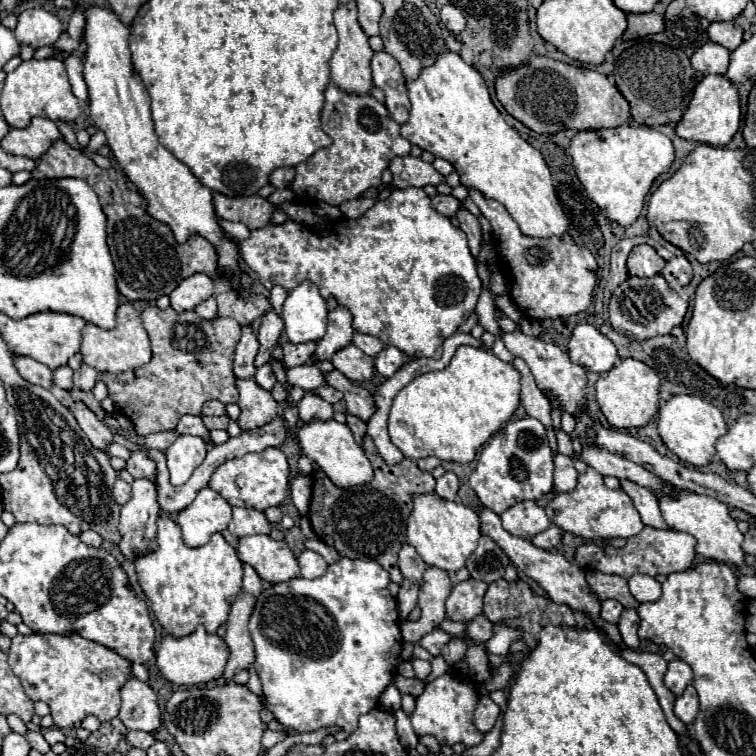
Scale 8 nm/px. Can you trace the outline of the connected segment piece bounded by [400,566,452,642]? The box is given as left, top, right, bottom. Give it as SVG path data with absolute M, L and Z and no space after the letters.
M428 566L420 584L420 596L418 596L418 604L422 608L422 616L416 622L406 622L400 626L402 630L402 638L404 642L416 642L420 640L420 636L424 636L424 632L434 630L444 618L446 618L446 608L444 602L450 596L452 590L452 582L446 570L436 568L436 566Z

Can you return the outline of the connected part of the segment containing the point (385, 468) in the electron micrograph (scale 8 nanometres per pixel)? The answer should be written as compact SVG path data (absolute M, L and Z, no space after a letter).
M364 436L362 448L372 462L374 478L364 486L338 488L330 482L324 470L316 470L308 518L316 538L326 542L328 546L334 546L340 556L376 560L390 574L392 582L402 584L402 574L396 560L398 550L406 542L406 520L412 512L412 494L434 492L434 478L430 472L420 470L416 460L412 458L404 458L398 464L388 464L378 454L370 436Z

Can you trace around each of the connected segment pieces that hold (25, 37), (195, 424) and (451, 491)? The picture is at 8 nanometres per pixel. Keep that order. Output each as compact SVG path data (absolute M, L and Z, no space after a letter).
M42 8L22 10L18 14L18 26L14 32L18 44L40 48L58 40L58 36L62 34L62 22L52 12Z
M190 414L180 416L178 426L176 426L174 430L180 432L180 434L182 434L182 432L200 432L200 436L202 436L204 440L208 440L208 428L204 428L200 416L190 416Z
M446 472L444 476L440 476L436 480L436 494L440 498L446 498L446 500L454 500L456 498L456 492L458 492L458 476L454 472Z

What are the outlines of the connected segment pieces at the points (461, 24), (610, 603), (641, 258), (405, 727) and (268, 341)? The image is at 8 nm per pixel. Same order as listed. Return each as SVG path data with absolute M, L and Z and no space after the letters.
M444 6L440 10L440 20L444 22L444 26L452 32L452 34L460 34L466 28L466 18L462 16L462 12L456 6Z
M604 600L604 602L602 602L602 612L600 612L600 616L602 616L606 622L616 624L622 610L624 610L624 608L622 608L622 604L620 604L618 600Z
M648 244L634 246L630 256L628 256L628 272L632 276L654 276L654 274L660 274L664 264L666 262Z
M398 710L394 716L396 716L396 720L398 720L398 722L396 722L396 732L398 732L400 742L402 742L408 750L414 750L416 744L418 744L418 736L416 736L412 724L410 724L410 718L408 718L402 710Z
M268 310L262 318L262 324L260 324L260 330L258 330L258 340L260 340L260 352L256 356L256 366L262 366L270 360L270 352L272 348L278 344L280 340L280 334L284 332L284 322L282 318L274 312L274 310Z

